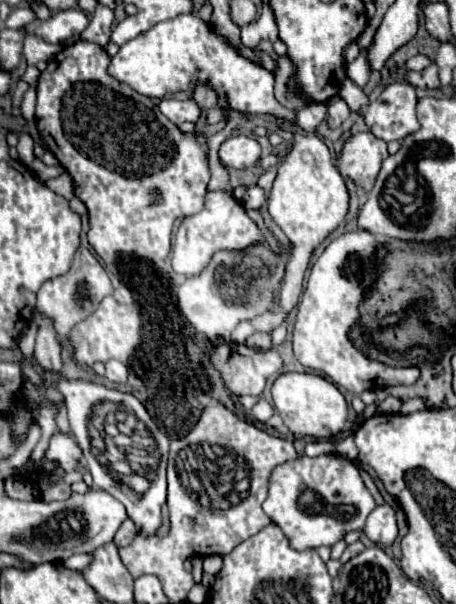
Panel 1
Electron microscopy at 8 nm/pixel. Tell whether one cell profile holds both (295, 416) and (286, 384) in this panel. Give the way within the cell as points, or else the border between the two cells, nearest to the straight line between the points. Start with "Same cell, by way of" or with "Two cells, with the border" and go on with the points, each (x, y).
Same cell, by way of (300, 399)

